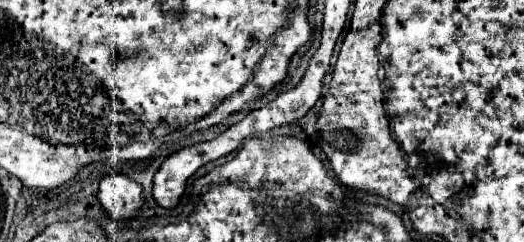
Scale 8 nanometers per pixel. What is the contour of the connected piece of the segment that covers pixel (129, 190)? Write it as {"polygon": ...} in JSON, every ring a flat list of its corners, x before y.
{"polygon":[[105,175,99,187,99,199,103,207,109,211,111,219,123,223,123,219,131,219,137,209,143,205,141,185,129,179,127,175]]}

